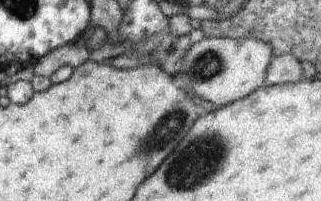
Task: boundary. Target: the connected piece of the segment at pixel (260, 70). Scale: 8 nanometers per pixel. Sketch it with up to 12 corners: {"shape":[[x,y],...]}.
{"shape":[[205,37],[172,79],[225,106],[264,86],[270,44]]}

